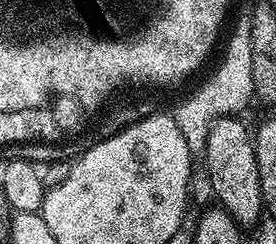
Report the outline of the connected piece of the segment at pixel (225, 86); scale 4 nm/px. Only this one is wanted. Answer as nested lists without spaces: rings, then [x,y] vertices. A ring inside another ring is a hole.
[[[243,23],[231,33],[227,41],[227,54],[223,62],[215,69],[215,74],[196,91],[187,97],[176,109],[173,116],[177,127],[181,127],[181,135],[185,135],[185,143],[189,143],[192,151],[203,151],[210,127],[219,117],[239,115],[250,101],[253,101],[253,55],[251,54],[251,26]]]

